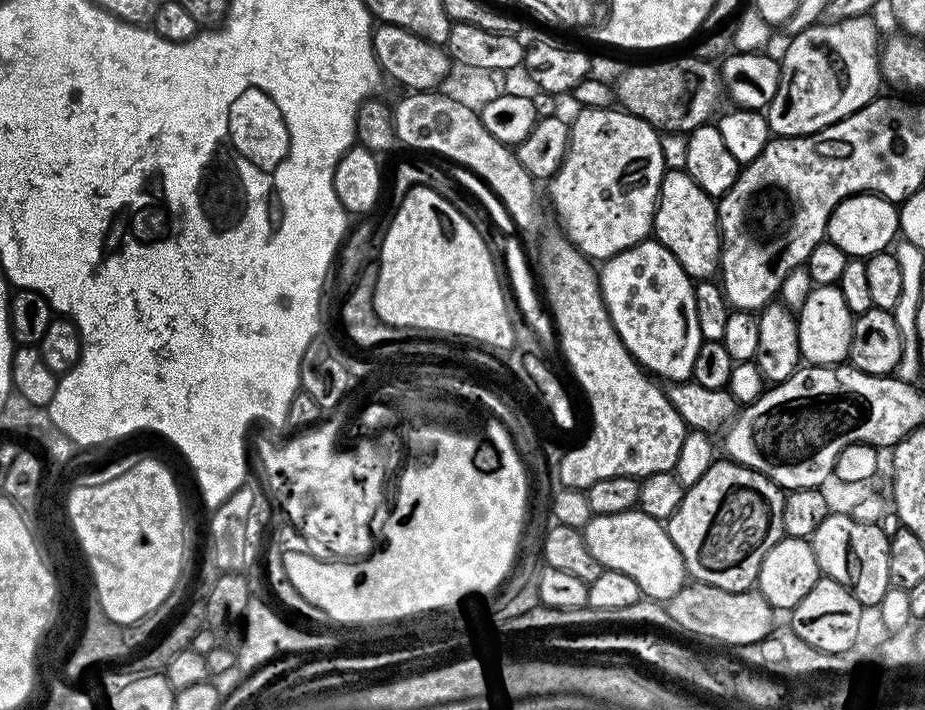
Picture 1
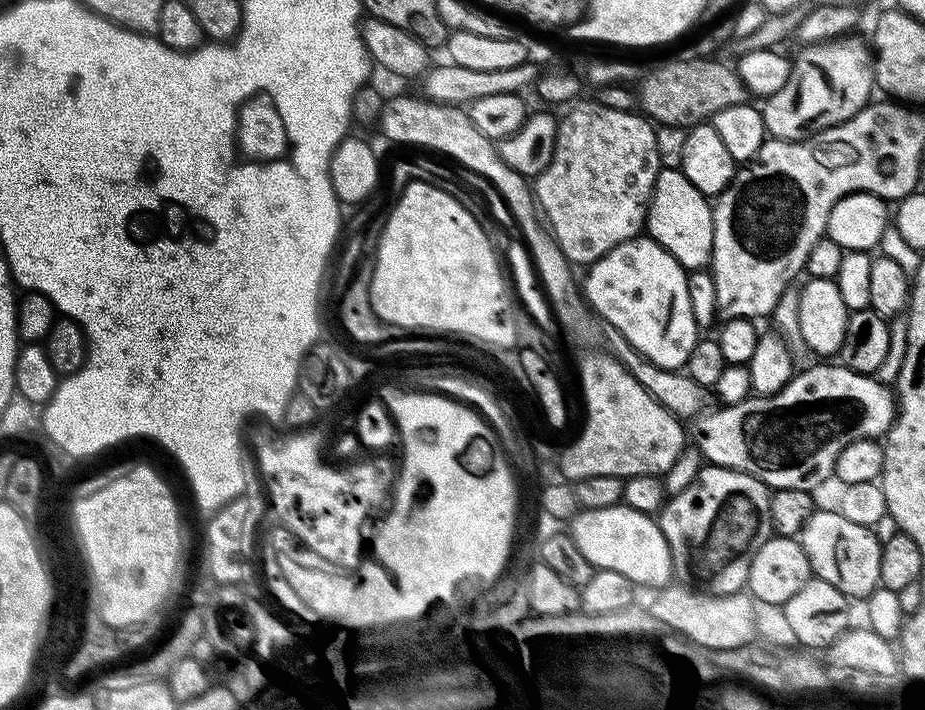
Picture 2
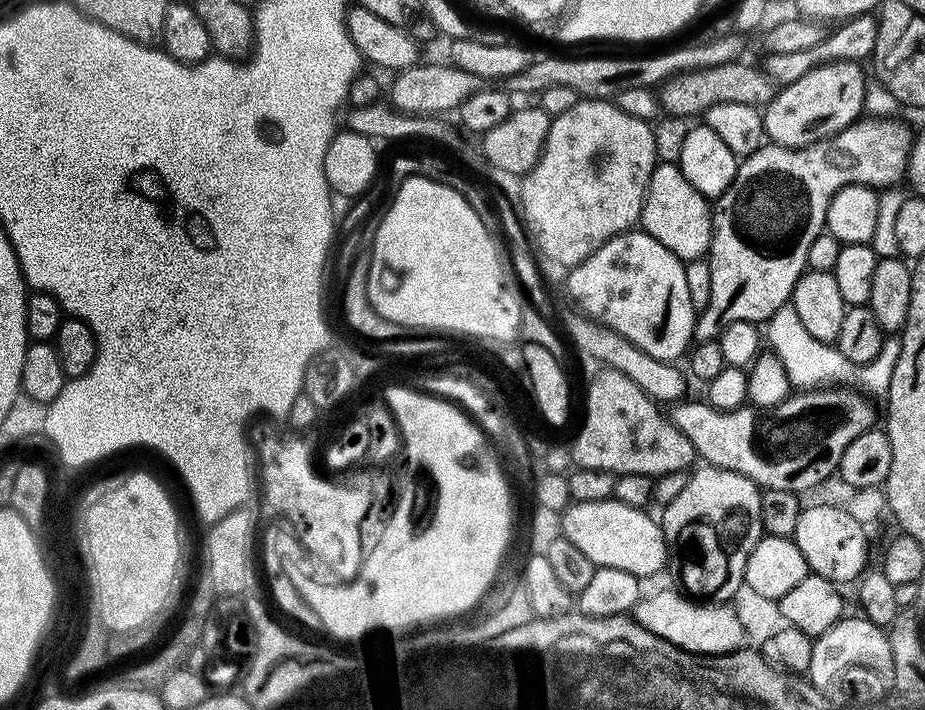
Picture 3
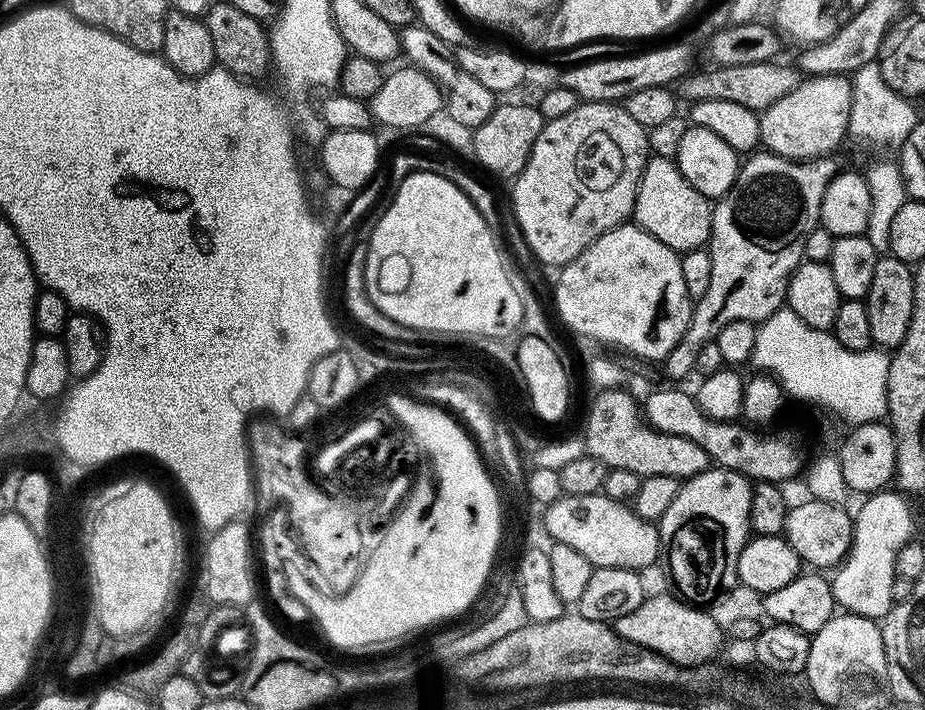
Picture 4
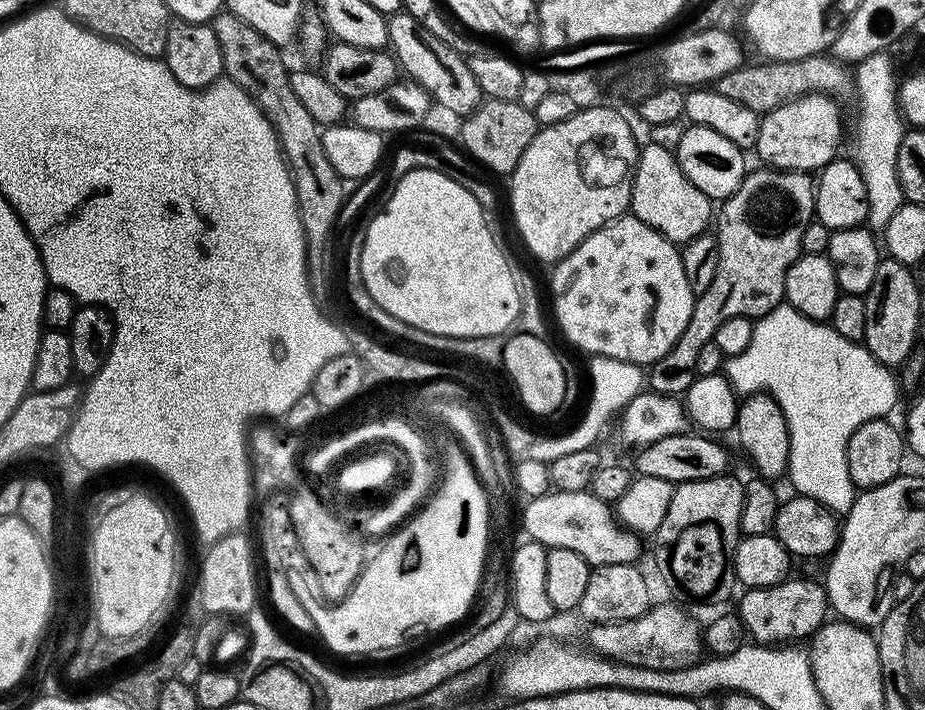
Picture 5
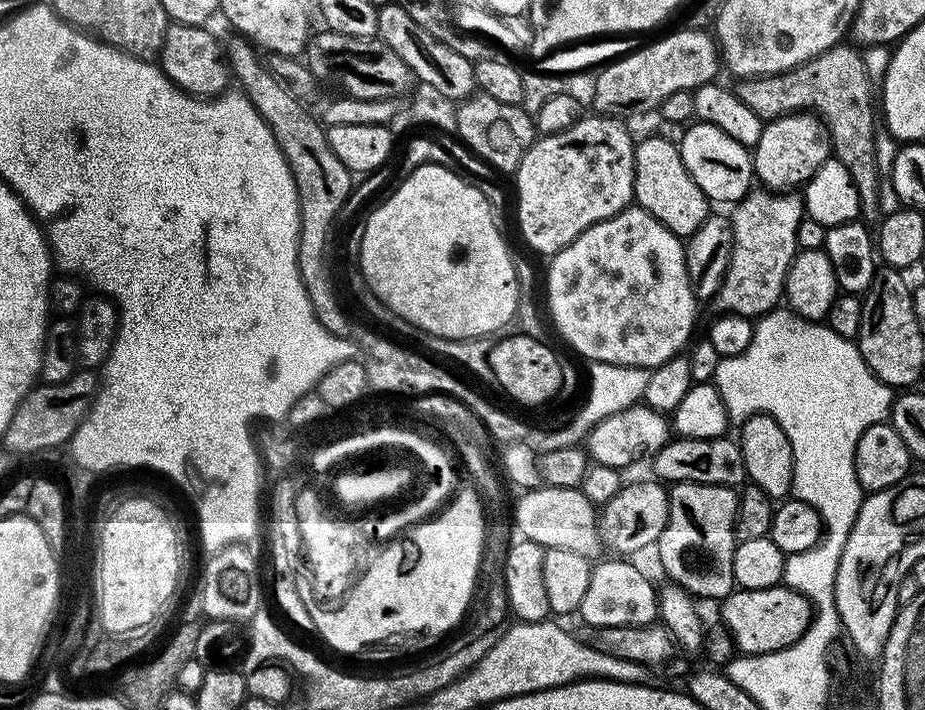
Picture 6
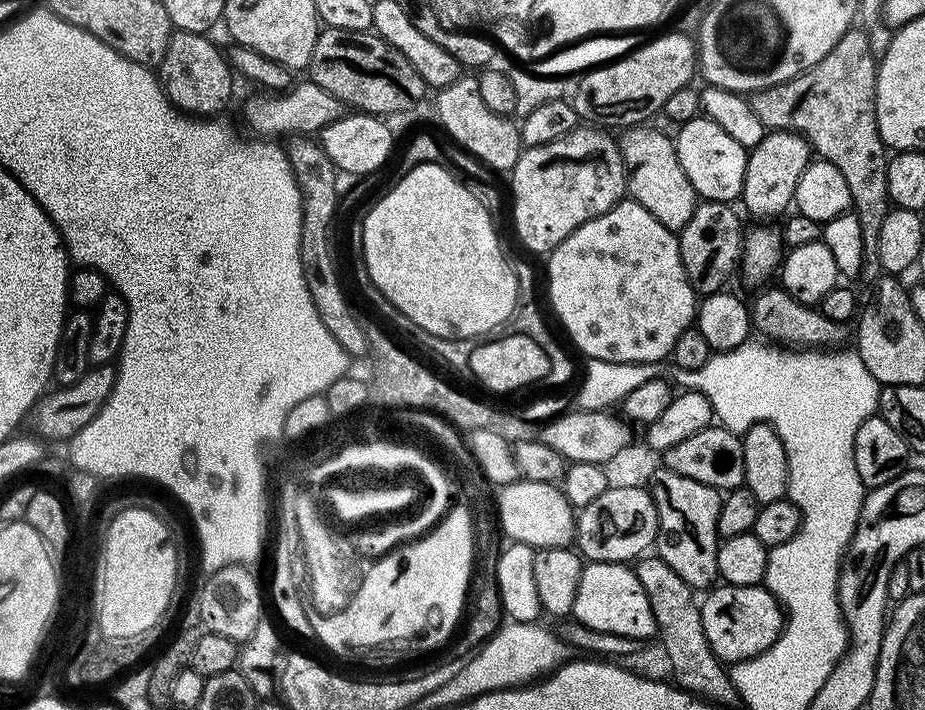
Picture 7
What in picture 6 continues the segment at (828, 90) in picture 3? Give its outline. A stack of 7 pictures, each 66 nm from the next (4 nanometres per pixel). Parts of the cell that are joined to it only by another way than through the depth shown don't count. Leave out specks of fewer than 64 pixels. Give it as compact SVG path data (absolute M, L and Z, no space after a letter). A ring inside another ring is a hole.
M808 110L789 112L777 120L769 120L765 123L758 142L751 149L751 154L752 170L755 179L764 183L761 185L772 190L792 188L795 184L803 186L830 158L829 135L825 121Z

